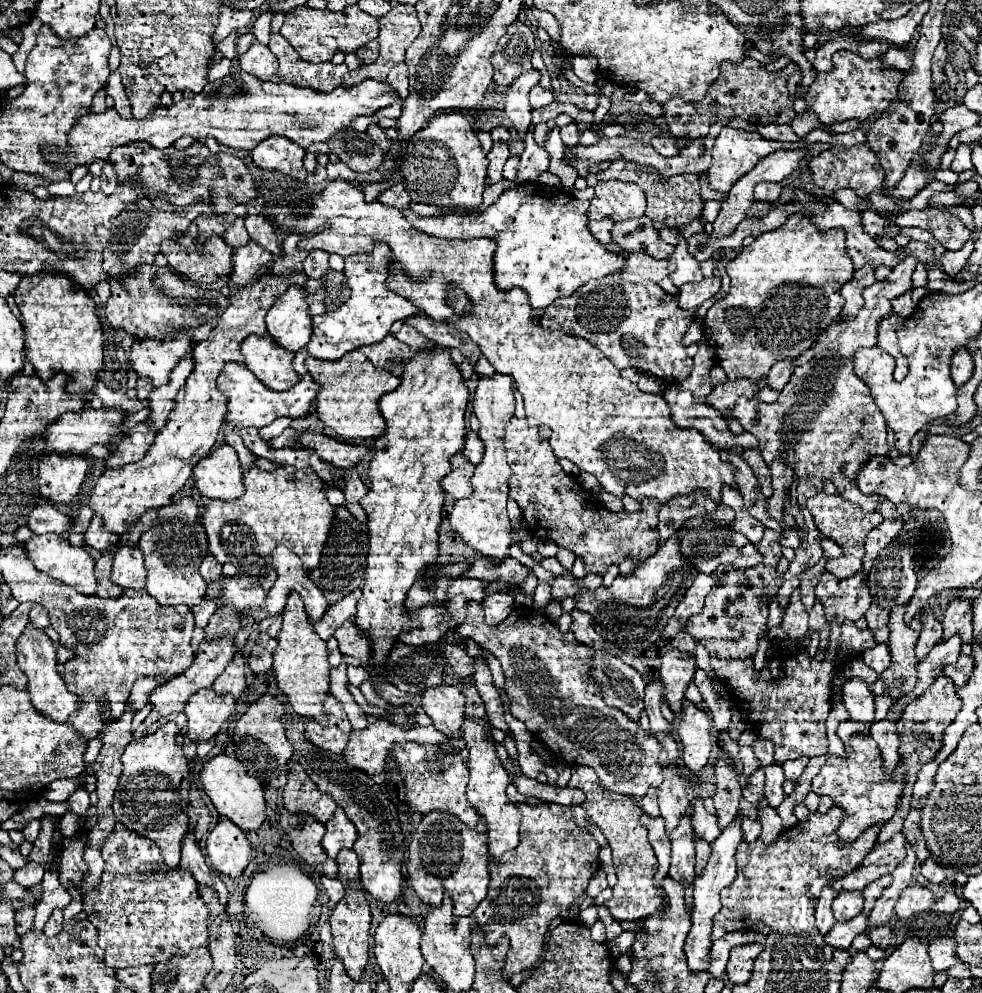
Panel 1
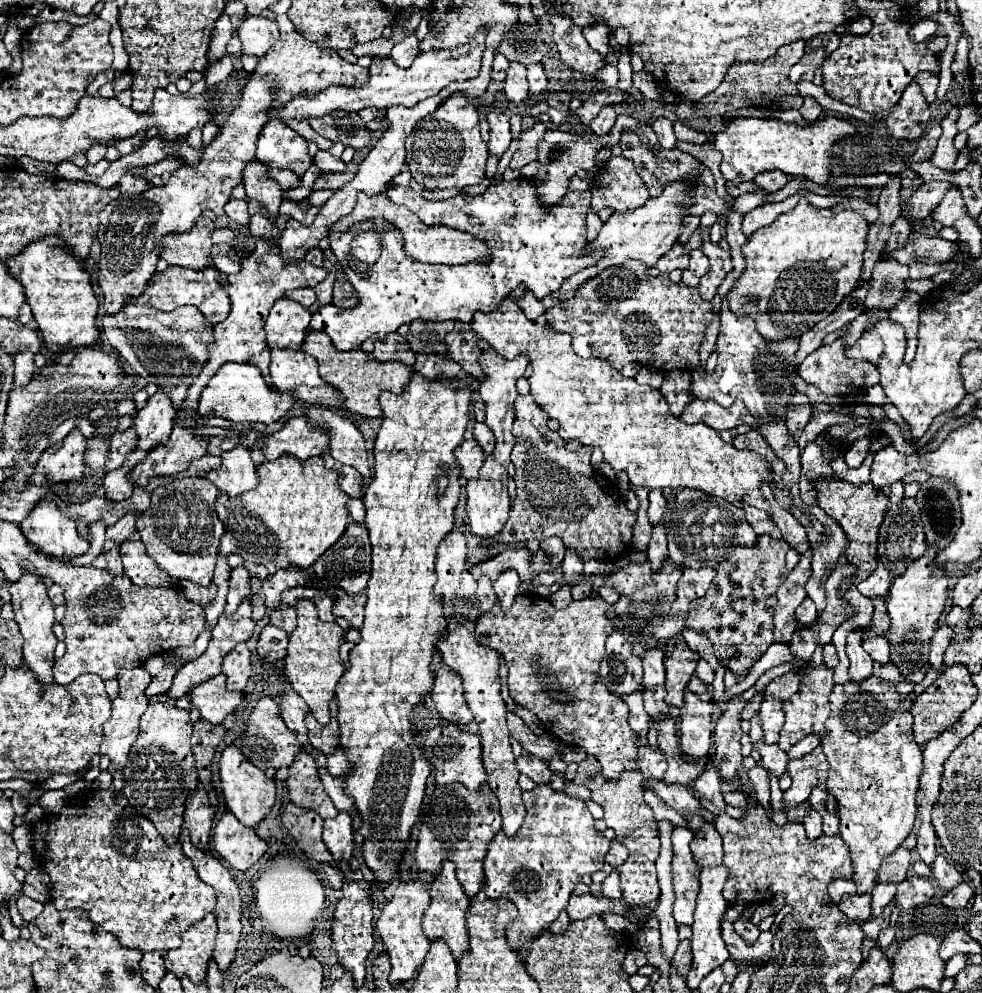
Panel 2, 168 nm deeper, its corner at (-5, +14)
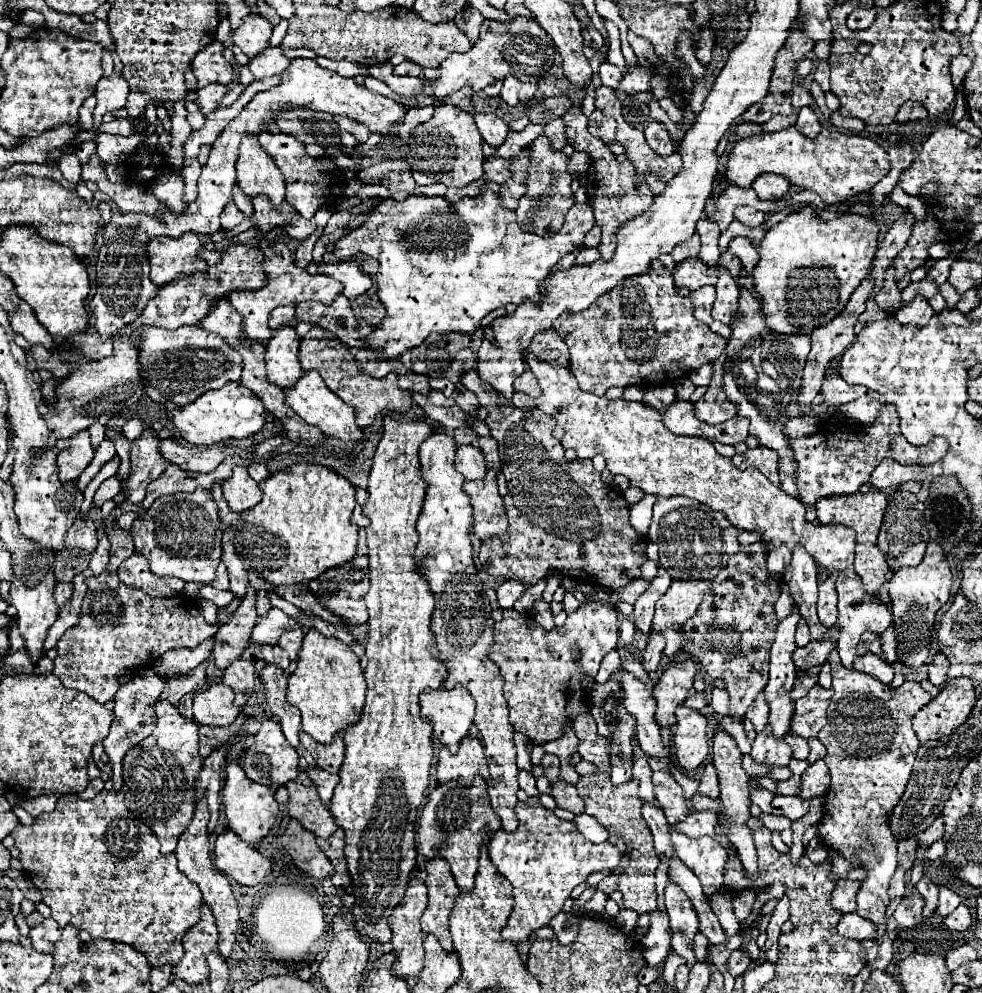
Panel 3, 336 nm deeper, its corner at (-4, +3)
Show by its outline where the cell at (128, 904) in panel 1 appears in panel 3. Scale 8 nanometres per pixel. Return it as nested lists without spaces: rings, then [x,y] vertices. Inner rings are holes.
[[[104,789],[90,801],[82,801],[76,795],[60,797],[52,813],[38,815],[30,827],[18,825],[12,837],[20,849],[24,871],[36,889],[40,889],[42,901],[50,907],[52,919],[56,919],[60,927],[74,925],[88,931],[94,939],[100,937],[132,945],[146,955],[152,967],[166,963],[176,965],[182,957],[184,933],[200,921],[200,909],[204,905],[202,893],[198,885],[176,867],[176,855],[162,855],[160,843],[150,827],[132,817],[124,805],[124,795],[114,789]]]

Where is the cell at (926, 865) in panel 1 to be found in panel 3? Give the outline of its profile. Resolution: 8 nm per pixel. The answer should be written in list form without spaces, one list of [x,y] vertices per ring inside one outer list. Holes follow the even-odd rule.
[[[940,885],[940,897],[938,897],[938,909],[936,909],[938,915],[942,917],[950,915],[958,905],[960,905],[960,895],[952,887]]]

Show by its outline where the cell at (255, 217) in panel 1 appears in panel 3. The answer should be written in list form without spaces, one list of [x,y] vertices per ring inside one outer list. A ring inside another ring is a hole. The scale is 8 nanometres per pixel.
[[[256,137],[242,139],[236,173],[236,185],[250,199],[256,195],[266,195],[272,205],[280,205],[284,201],[284,177],[274,165],[272,157],[258,145]]]

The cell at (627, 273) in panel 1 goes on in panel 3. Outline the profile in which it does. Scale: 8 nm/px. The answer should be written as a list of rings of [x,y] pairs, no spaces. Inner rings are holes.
[[[690,257],[680,261],[674,269],[674,285],[676,287],[688,287],[690,291],[702,287],[702,285],[716,285],[716,273],[704,265],[698,257]]]

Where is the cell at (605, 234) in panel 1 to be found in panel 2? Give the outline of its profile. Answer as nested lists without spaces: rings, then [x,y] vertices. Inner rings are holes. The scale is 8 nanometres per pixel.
[[[589,212],[589,214],[587,214],[587,240],[589,240],[589,242],[595,240],[595,236],[597,236],[599,230],[601,230],[601,226],[603,226],[603,222],[597,218],[597,214],[595,214],[595,212]]]

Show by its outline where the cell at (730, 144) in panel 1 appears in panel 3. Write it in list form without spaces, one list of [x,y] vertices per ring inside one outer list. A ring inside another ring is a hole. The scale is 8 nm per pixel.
[[[788,127],[776,133],[758,133],[736,141],[728,155],[726,177],[730,185],[748,189],[758,175],[776,173],[786,177],[798,189],[816,191],[824,203],[836,205],[856,193],[872,189],[888,173],[888,169],[890,161],[884,147],[868,137],[822,129],[816,139],[810,139],[800,135],[796,127]]]

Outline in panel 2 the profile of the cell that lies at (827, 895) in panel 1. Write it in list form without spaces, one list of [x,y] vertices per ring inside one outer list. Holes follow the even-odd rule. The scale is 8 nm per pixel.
[[[833,880],[829,884],[829,896],[833,898],[833,902],[839,902],[843,894],[855,894],[853,880]]]

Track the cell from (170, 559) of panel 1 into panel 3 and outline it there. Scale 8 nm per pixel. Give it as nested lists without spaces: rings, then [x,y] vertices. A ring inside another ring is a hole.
[[[206,489],[164,495],[156,499],[152,509],[132,525],[136,551],[150,561],[150,571],[154,575],[170,575],[186,583],[194,581],[200,585],[210,585],[214,581],[214,573],[222,557],[222,533],[224,525],[218,519],[218,505]]]

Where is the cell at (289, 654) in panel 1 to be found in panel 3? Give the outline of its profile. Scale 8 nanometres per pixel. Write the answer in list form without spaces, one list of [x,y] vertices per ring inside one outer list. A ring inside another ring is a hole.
[[[308,629],[302,639],[296,669],[288,677],[286,697],[300,709],[302,731],[312,735],[318,743],[330,743],[336,733],[358,721],[364,705],[366,681],[358,657],[346,643],[324,637],[316,629]]]

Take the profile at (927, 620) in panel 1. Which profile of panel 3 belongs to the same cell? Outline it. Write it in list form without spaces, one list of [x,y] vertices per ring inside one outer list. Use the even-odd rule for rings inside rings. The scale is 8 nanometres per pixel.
[[[938,653],[934,657],[934,661],[928,665],[928,679],[930,679],[932,685],[944,685],[946,673],[948,673],[948,657]]]

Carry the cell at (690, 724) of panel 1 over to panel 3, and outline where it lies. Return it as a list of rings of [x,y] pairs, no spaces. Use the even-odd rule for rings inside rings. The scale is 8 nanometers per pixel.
[[[686,705],[676,709],[676,719],[676,733],[672,741],[678,765],[686,771],[694,771],[710,753],[708,721],[700,711]]]

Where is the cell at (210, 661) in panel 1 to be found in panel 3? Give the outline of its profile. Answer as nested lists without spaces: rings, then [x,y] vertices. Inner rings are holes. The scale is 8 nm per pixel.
[[[248,587],[248,593],[236,613],[232,613],[230,621],[218,627],[214,635],[214,649],[212,657],[216,661],[216,669],[226,669],[236,657],[244,653],[250,643],[252,627],[256,625],[256,591]]]

